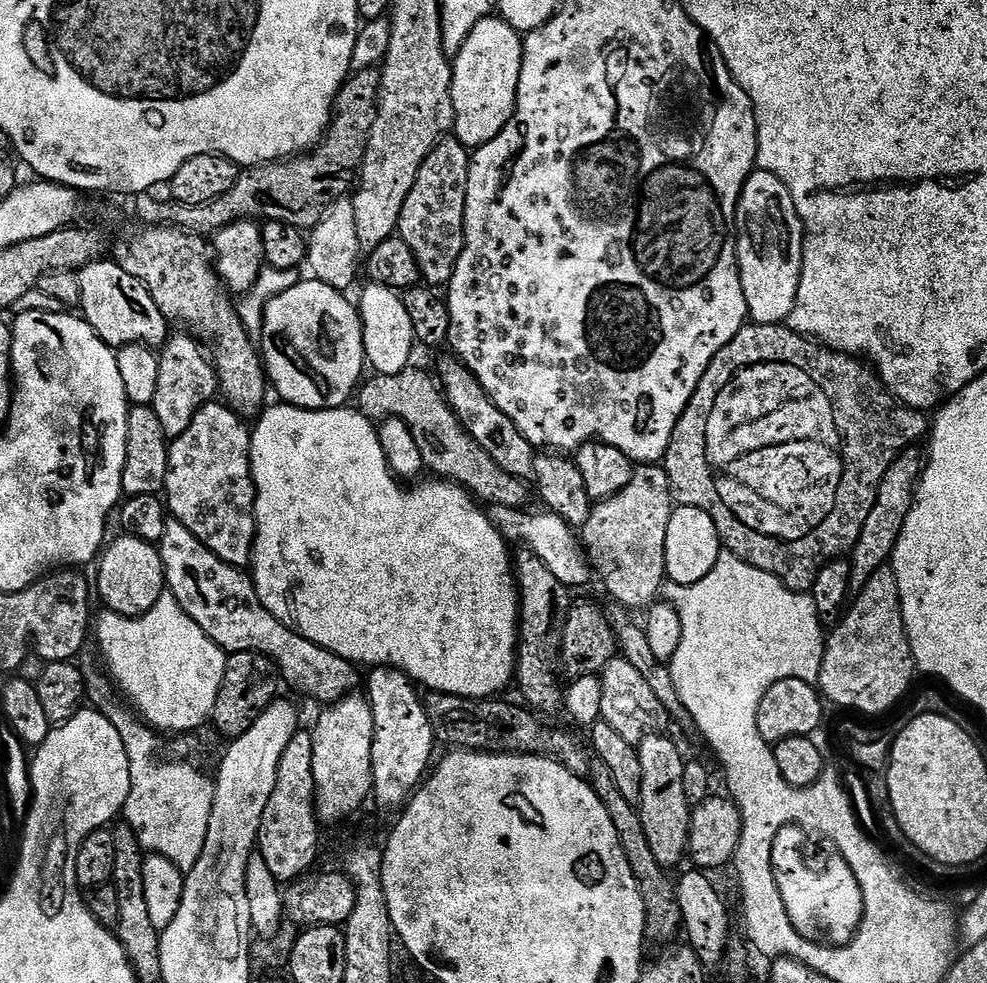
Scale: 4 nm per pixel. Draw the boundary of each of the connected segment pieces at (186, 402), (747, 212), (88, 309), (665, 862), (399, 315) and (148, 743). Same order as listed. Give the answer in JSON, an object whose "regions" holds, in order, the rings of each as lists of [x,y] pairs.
{"regions":[[[[191,334],[183,335],[173,335],[159,353],[158,391],[151,402],[154,414],[158,414],[162,422],[162,430],[166,430],[170,438],[186,434],[186,426],[194,422],[194,414],[198,414],[202,405],[211,404],[217,399],[220,387],[216,365],[205,345]]],[[[753,171],[744,183],[736,207],[736,265],[748,307],[748,320],[753,324],[784,324],[796,305],[800,275],[804,269],[804,224],[794,206],[794,198],[790,198],[790,190],[786,190],[783,182],[769,172]]],[[[101,258],[94,260],[80,269],[82,298],[78,308],[89,329],[95,332],[105,346],[119,350],[131,344],[147,344],[159,349],[169,339],[170,321],[164,311],[150,298],[150,290],[134,274],[126,274],[115,259]]],[[[653,734],[644,737],[638,745],[642,762],[642,794],[638,811],[644,823],[646,838],[654,856],[666,870],[672,870],[689,855],[688,833],[692,830],[692,808],[690,797],[684,786],[686,758],[668,734]]],[[[373,283],[367,287],[358,300],[367,363],[373,373],[398,374],[413,363],[412,347],[418,344],[414,322],[410,322],[410,310],[406,310],[404,297],[397,289]]],[[[89,671],[86,676],[88,700],[103,714],[114,722],[118,734],[122,734],[122,742],[126,746],[126,754],[130,758],[130,798],[126,802],[122,816],[126,823],[136,832],[140,845],[145,853],[165,856],[186,874],[202,858],[202,850],[206,846],[206,838],[210,830],[210,814],[214,806],[216,790],[211,779],[208,780],[195,768],[192,762],[181,762],[179,759],[159,760],[156,751],[160,748],[160,740],[152,728],[147,728],[128,708],[123,708],[114,697],[108,696],[108,680],[100,672]]]]}

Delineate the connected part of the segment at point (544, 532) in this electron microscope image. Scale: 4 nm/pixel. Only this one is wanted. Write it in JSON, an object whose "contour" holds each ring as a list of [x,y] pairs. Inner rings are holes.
{"contour":[[[497,504],[487,505],[486,511],[505,540],[509,542],[517,540],[520,546],[534,553],[538,558],[542,558],[542,562],[546,562],[546,567],[552,571],[554,578],[558,578],[558,582],[565,584],[569,590],[576,590],[594,580],[594,569],[577,529],[571,528],[553,512],[547,510],[528,512],[529,510],[524,508],[511,508]]]}

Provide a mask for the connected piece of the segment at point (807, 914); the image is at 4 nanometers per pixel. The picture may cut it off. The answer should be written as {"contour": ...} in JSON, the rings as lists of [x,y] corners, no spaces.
{"contour":[[[788,824],[774,840],[771,866],[784,910],[800,936],[818,938],[822,934],[828,936],[827,941],[833,945],[848,945],[855,938],[863,918],[862,908],[857,907],[860,895],[851,878],[851,866],[839,854],[828,859],[825,867],[813,866],[806,858],[806,837],[807,831],[801,826]]]}

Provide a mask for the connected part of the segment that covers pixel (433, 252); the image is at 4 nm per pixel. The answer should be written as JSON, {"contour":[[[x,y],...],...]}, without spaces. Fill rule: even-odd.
{"contour":[[[441,139],[431,154],[424,159],[424,165],[420,168],[418,178],[402,208],[398,236],[406,242],[406,246],[410,246],[420,266],[420,275],[425,285],[448,285],[464,249],[469,163],[469,149],[459,140]]]}

